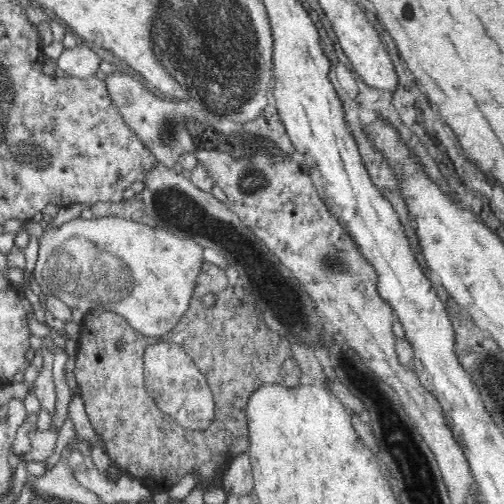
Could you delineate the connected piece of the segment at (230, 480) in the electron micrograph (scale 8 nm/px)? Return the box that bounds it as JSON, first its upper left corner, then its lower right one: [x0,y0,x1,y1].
[222,453,253,495]

